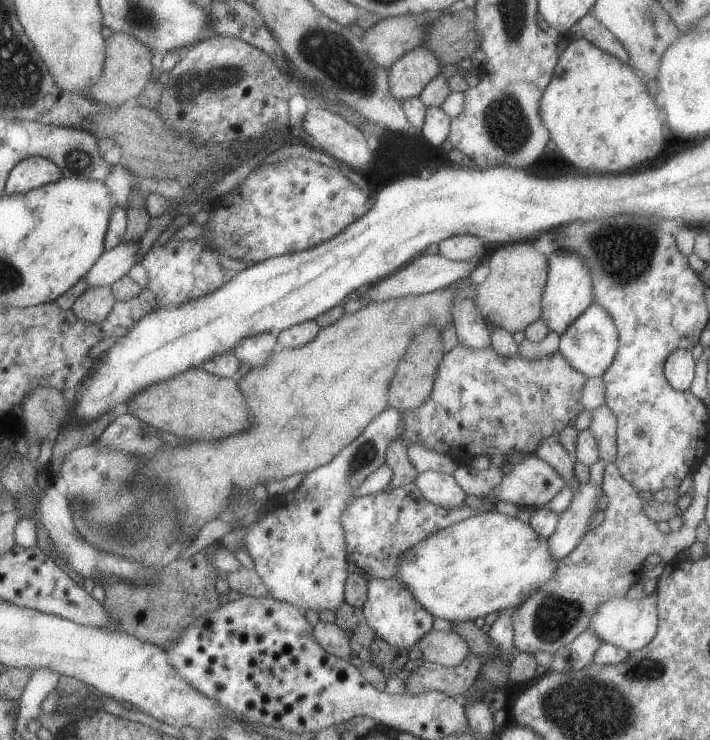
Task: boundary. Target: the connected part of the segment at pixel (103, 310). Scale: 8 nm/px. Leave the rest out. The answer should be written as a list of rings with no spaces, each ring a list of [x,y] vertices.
[[[112,285],[89,287],[72,309],[81,320],[101,324],[112,313],[116,301]]]

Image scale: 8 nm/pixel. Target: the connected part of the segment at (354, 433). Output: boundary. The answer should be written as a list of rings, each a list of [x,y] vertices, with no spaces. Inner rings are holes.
[[[447,286],[423,296],[411,295],[387,302],[373,302],[371,306],[362,307],[353,314],[345,313],[331,326],[322,328],[317,338],[304,347],[279,348],[263,366],[253,367],[243,378],[238,378],[240,389],[245,390],[245,396],[249,398],[249,410],[253,410],[253,430],[233,434],[233,438],[225,438],[221,442],[187,442],[181,448],[169,446],[167,443],[159,452],[136,453],[137,459],[144,456],[144,462],[149,463],[145,474],[149,472],[149,476],[165,478],[165,482],[169,482],[173,488],[144,502],[138,516],[145,516],[145,526],[141,526],[141,530],[132,530],[132,534],[137,536],[133,538],[133,542],[129,542],[129,538],[114,537],[108,526],[90,525],[86,514],[69,498],[81,536],[101,552],[139,561],[146,567],[169,567],[179,559],[183,550],[191,546],[191,542],[197,538],[197,534],[207,522],[226,511],[238,491],[251,493],[257,484],[265,486],[269,480],[283,480],[297,472],[306,475],[329,464],[345,447],[357,440],[373,419],[388,407],[390,380],[412,338],[424,329],[426,324],[432,323],[443,331],[451,322],[450,302],[453,295],[454,289]],[[176,527],[184,527],[186,538],[178,533]]]

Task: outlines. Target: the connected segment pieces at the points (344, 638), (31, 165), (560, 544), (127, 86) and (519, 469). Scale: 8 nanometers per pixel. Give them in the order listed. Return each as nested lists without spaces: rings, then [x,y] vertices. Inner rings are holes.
[[[319,620],[314,633],[319,644],[327,652],[345,660],[351,660],[353,656],[357,656],[352,647],[350,634],[337,622],[329,623]]]
[[[43,156],[27,157],[12,168],[6,192],[9,194],[24,193],[60,181],[64,171],[56,162]]]
[[[589,480],[580,483],[572,494],[567,508],[558,516],[555,530],[547,538],[549,550],[557,562],[569,554],[588,531],[589,520],[596,512],[597,498],[601,495],[602,488]]]
[[[113,32],[106,40],[106,65],[101,80],[94,84],[89,90],[89,96],[98,103],[118,108],[125,104],[134,103],[137,96],[143,92],[149,92],[149,82],[153,67],[157,64],[153,50],[144,45],[138,38],[127,33]]]
[[[531,454],[515,463],[487,497],[493,497],[494,502],[507,501],[526,509],[543,507],[563,485],[565,482],[557,470]]]

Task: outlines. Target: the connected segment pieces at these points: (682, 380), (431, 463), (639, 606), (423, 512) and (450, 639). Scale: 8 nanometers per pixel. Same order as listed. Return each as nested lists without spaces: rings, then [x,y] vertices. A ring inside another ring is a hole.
[[[676,348],[665,357],[663,374],[673,390],[688,390],[693,380],[694,360],[690,349]]]
[[[410,444],[406,447],[406,455],[411,466],[420,473],[426,470],[447,473],[451,475],[453,470],[463,463],[452,457],[436,453],[420,444]]]
[[[655,592],[642,599],[629,599],[627,596],[613,597],[596,606],[592,617],[588,620],[587,630],[593,632],[601,643],[607,643],[631,653],[642,649],[655,636],[657,619]]]
[[[409,483],[391,491],[379,491],[372,495],[357,497],[351,506],[342,514],[342,523],[345,529],[348,544],[348,561],[351,573],[361,573],[370,581],[372,578],[388,579],[393,577],[400,568],[401,555],[411,549],[419,541],[447,526],[458,523],[478,512],[468,505],[459,505],[456,509],[446,509],[435,506],[421,494],[415,483]]]
[[[432,628],[410,648],[417,648],[425,661],[442,667],[458,665],[469,652],[465,641],[455,631],[436,631]]]

